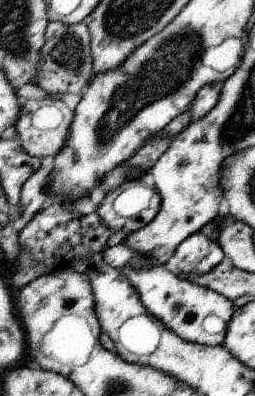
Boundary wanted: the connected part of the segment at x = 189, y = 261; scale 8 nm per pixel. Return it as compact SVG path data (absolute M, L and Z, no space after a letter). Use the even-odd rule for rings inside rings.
M198 231L180 243L174 257L164 267L176 275L204 275L224 259L226 255L222 247Z

